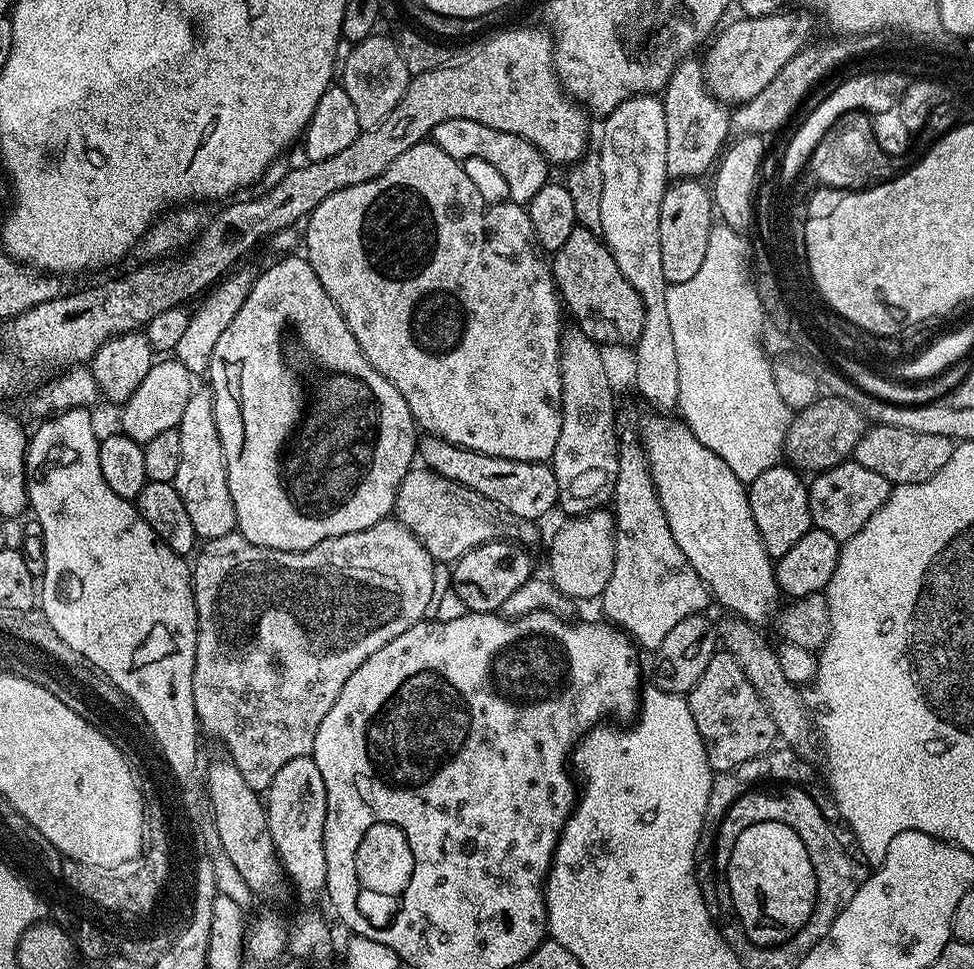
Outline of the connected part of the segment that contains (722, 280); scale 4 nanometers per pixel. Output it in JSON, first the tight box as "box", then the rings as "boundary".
{"box":[666,223,794,482],"boundary":[[[713,223],[701,268],[689,281],[668,285],[666,314],[670,318],[670,331],[674,333],[674,351],[678,353],[679,415],[706,450],[714,450],[739,480],[750,482],[762,470],[781,463],[784,439],[794,412],[782,402],[774,386],[773,361],[764,357],[762,330],[766,321],[752,268],[748,266],[748,244],[744,239],[745,233],[736,232],[729,224]]]}

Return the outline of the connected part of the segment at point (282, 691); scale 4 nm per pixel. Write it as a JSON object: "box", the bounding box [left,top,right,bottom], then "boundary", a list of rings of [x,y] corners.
{"box":[192,518,437,793],"boundary":[[[389,518],[370,526],[366,530],[358,530],[354,534],[342,534],[338,538],[326,538],[318,542],[318,546],[310,546],[310,550],[301,552],[287,552],[286,550],[270,550],[266,546],[254,546],[254,542],[246,542],[246,538],[239,530],[230,534],[222,534],[222,538],[205,540],[199,545],[194,556],[192,570],[192,593],[198,614],[198,642],[196,643],[196,661],[192,675],[192,689],[194,690],[194,710],[196,723],[204,728],[216,740],[224,743],[227,759],[233,760],[242,773],[242,778],[250,782],[254,791],[267,793],[275,775],[282,766],[286,766],[291,759],[312,755],[314,734],[318,734],[318,726],[322,726],[322,718],[334,706],[338,694],[342,694],[342,686],[346,686],[346,678],[370,658],[377,650],[382,650],[386,642],[394,642],[398,634],[406,634],[410,626],[429,615],[437,595],[436,588],[437,561],[432,555],[402,526],[400,521]]]}

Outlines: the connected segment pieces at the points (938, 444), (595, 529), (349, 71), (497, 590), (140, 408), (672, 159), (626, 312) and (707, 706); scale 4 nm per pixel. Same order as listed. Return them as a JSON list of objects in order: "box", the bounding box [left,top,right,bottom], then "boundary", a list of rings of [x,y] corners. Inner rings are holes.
[{"box":[854,424,954,485],"boundary":[[[875,424],[865,431],[858,442],[854,453],[857,464],[866,466],[866,470],[874,470],[874,474],[882,474],[892,485],[917,484],[926,482],[946,462],[950,462],[954,442],[950,437],[933,434],[916,434],[910,430],[896,429],[894,426]]]},{"box":[548,510,616,600],"boundary":[[[597,510],[585,516],[573,516],[563,521],[565,524],[552,536],[552,545],[548,548],[548,572],[551,582],[560,591],[561,597],[573,596],[576,600],[592,600],[603,597],[606,586],[610,582],[610,574],[614,574],[614,558],[616,557],[616,517],[611,511]]]},{"box":[338,34,409,129],"boundary":[[[379,34],[370,35],[349,47],[348,56],[342,62],[342,71],[338,76],[346,94],[350,94],[350,102],[354,102],[354,114],[358,114],[361,129],[378,126],[378,122],[382,122],[382,118],[386,118],[386,114],[398,106],[402,94],[406,94],[409,79],[408,67],[395,39],[387,40]]]},{"box":[451,538,533,613],"boundary":[[[501,538],[492,540],[477,548],[471,548],[466,555],[455,561],[452,572],[451,591],[462,598],[468,612],[499,613],[504,607],[506,598],[523,588],[533,579],[532,556],[527,547]]]},{"box":[120,358,194,443],"boundary":[[[162,358],[155,361],[150,372],[143,378],[141,386],[134,390],[131,398],[121,407],[120,422],[123,435],[144,443],[165,430],[177,429],[186,408],[186,402],[194,391],[192,380],[194,380],[193,373],[186,370],[186,366],[183,366],[180,360]]]},{"box":[662,58,730,180],"boundary":[[[685,58],[662,89],[666,114],[666,170],[676,180],[700,178],[719,161],[730,140],[730,112],[712,95],[699,59]]]},{"box":[551,226,644,345],"boundary":[[[577,226],[566,243],[551,257],[552,278],[563,307],[573,316],[575,327],[581,328],[590,339],[605,344],[635,345],[642,334],[644,307],[638,290],[626,282],[626,274],[618,270],[608,245],[597,233]]]},{"box":[686,650,778,773],"boundary":[[[717,650],[712,655],[710,666],[706,666],[686,699],[690,714],[694,714],[694,726],[698,726],[698,734],[702,734],[713,773],[734,770],[734,766],[742,766],[742,762],[750,762],[750,758],[758,758],[777,747],[778,737],[770,710],[762,698],[758,698],[758,690],[750,686],[750,678],[746,678],[742,666],[734,662],[727,650]]]}]

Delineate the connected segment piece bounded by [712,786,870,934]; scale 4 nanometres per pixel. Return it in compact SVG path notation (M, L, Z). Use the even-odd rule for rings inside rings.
M796 786L796 796L792 796L792 800L776 800L772 792L760 791L764 790L755 788L744 794L742 798L738 798L738 801L734 802L723 816L714 837L716 846L714 857L712 857L713 863L717 869L727 869L734 842L749 826L768 821L782 822L783 825L789 826L798 834L798 838L802 839L816 875L816 905L806 926L807 928L824 928L824 933L830 934L830 926L834 926L834 918L838 918L838 914L846 910L846 902L850 902L850 898L854 898L854 894L858 894L860 887L866 883L870 875L869 869L855 855L848 856L821 808L803 787Z

